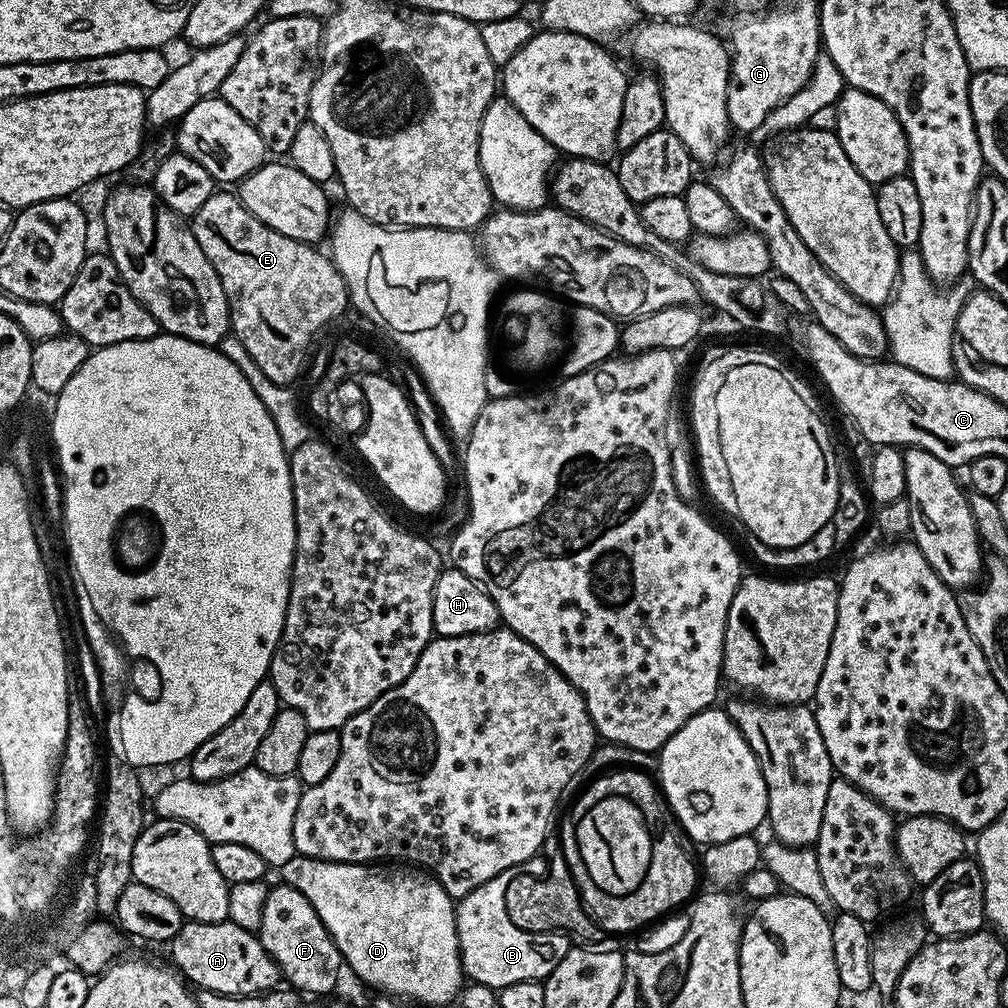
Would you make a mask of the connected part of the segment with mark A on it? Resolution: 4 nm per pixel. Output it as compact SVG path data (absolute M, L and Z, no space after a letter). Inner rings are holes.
M197 920L187 921L170 941L170 948L175 971L196 988L214 990L218 994L245 996L255 992L268 992L282 980L280 967L274 958L270 958L270 954L266 954L259 935L231 922L211 924Z

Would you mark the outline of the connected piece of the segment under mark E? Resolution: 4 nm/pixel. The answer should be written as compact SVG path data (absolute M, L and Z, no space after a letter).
M216 190L191 217L190 227L198 246L202 246L202 254L214 266L218 278L222 282L222 290L228 299L228 314L231 331L246 346L250 358L258 362L258 366L270 378L270 382L295 385L300 376L300 367L304 364L304 351L312 340L312 335L323 324L340 316L350 304L348 287L327 255L319 252L319 247L304 244L301 240L286 238L286 234L278 234L270 226L266 226L241 202L239 195L232 196L228 190Z

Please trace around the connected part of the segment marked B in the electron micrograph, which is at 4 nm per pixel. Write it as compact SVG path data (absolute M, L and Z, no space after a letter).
M503 872L490 878L490 882L478 885L473 892L466 894L456 904L456 929L460 943L460 961L464 967L465 977L471 983L485 984L497 990L510 986L514 982L526 982L527 980L543 982L547 980L550 973L558 966L558 962L562 962L562 958L570 947L569 937L563 931L560 931L561 933L558 930L527 933L526 930L520 930L514 926L513 922L510 922L510 917L507 914L510 901L505 897L505 889L512 875L512 872Z

